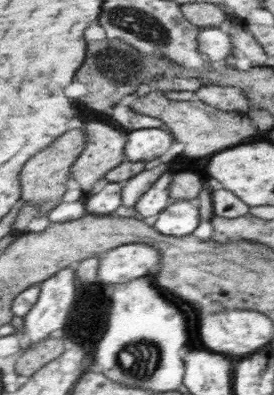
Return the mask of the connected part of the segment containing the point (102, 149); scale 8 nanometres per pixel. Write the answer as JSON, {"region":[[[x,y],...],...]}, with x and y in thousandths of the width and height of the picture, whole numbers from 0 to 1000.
{"region":[[[285,306],[318,344],[318,367],[259,425],[263,451],[285,463],[307,496],[343,471],[343,461],[380,451],[453,408],[445,372],[453,342],[409,322],[350,306]]]}

